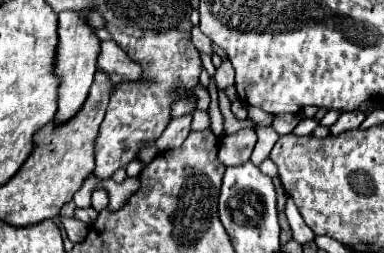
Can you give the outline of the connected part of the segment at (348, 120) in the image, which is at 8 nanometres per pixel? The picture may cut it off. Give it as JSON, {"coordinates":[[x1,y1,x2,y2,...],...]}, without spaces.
{"coordinates":[[356,111,356,113,342,113,338,117,338,121,330,127,330,135,338,135,340,131,348,131,352,127,360,127,362,121,366,119,366,115,362,111]]}

